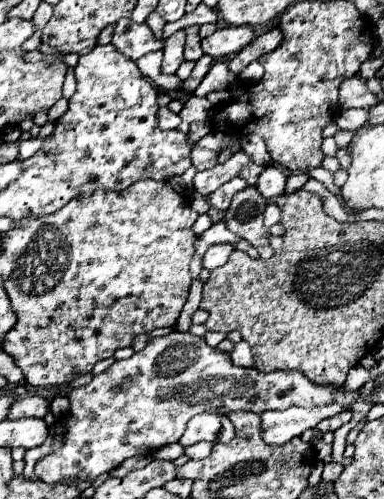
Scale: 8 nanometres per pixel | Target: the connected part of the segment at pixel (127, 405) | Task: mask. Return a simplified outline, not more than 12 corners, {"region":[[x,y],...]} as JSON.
{"region":[[173,331],[71,389],[35,475],[93,481],[199,413],[351,405],[361,391],[233,365]]}

